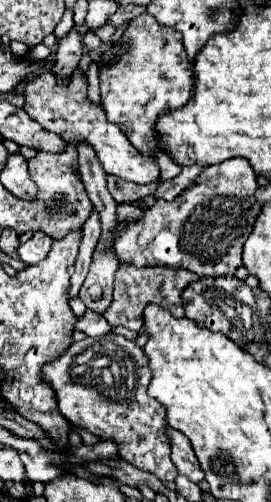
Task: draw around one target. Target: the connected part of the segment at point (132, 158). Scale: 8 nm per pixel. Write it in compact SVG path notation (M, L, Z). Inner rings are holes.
M44 70L40 72L40 76L36 76L36 80L28 80L28 84L24 86L24 96L26 96L24 108L44 130L62 136L66 142L74 144L84 140L92 144L96 148L96 156L100 164L108 174L114 174L122 180L136 182L136 184L158 182L160 178L158 164L152 162L148 156L140 154L124 136L124 132L118 126L108 122L102 106L90 104L90 100L86 98L86 90L88 90L88 80L80 70L74 72L68 86L60 86L52 70Z

